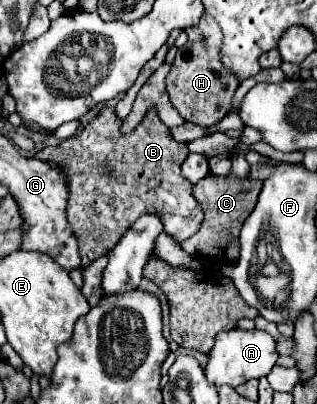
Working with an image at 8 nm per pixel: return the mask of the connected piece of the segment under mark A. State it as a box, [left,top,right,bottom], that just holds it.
[205,328,277,386]

